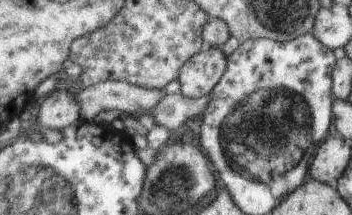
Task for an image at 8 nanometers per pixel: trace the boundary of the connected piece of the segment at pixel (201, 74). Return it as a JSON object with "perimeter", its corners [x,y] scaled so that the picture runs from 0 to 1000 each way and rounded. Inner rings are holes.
{"perimeter":[[[585,214],[509,326],[514,433],[534,456],[591,447],[642,326],[648,270],[631,223]]]}

